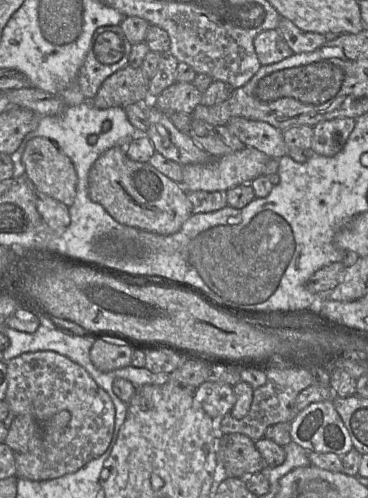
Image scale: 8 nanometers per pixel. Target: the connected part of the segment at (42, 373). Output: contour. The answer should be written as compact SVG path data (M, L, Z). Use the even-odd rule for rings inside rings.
M54 351L26 352L7 362L7 377L5 401L13 417L30 415L41 426L37 437L31 441L29 449L25 453L14 454L17 478L32 481L59 478L78 471L107 450L114 430L115 407L107 392L82 366ZM62 410L69 411L71 419L64 428L54 427L52 417Z

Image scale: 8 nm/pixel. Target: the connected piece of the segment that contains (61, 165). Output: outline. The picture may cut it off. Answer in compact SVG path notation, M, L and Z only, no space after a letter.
M34 137L25 146L21 157L25 176L36 192L41 192L67 206L76 197L77 174L72 161L46 137Z

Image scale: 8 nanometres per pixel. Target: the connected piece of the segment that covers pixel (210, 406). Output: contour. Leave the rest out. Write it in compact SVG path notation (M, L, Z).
M205 381L196 388L194 399L214 420L230 413L236 402L233 386L213 381Z

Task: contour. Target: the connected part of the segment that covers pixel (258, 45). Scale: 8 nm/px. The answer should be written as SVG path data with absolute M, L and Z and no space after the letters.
M277 29L257 34L253 45L261 65L274 64L294 54Z

